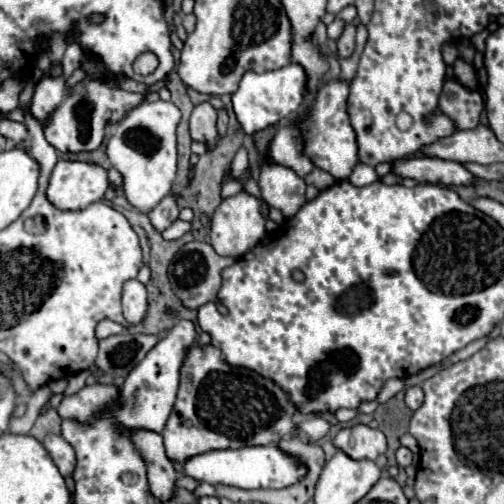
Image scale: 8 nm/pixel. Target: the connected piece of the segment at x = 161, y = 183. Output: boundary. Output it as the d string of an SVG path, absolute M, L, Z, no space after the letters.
M148 101L136 107L124 121L118 123L114 137L108 141L108 159L114 169L124 177L124 195L126 199L142 213L152 211L160 199L170 193L172 181L176 177L176 127L182 119L182 113L172 101Z

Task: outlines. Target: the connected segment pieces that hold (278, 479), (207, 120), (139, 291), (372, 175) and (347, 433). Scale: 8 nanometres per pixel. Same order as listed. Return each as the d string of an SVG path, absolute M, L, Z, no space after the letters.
M276 443L244 449L212 449L208 453L190 457L182 469L196 481L206 481L214 487L230 485L240 489L282 489L302 481L308 475L308 465L300 457L282 451Z
M204 101L192 109L190 115L190 135L194 141L204 141L210 145L210 149L218 141L218 131L216 131L216 109Z
M138 279L126 281L122 291L122 309L130 325L136 325L146 317L146 307L148 307L146 287Z
M358 163L358 165L354 167L354 171L352 171L352 175L348 177L348 181L350 181L352 185L356 185L356 187L370 185L370 183L374 183L376 179L378 179L378 175L376 175L374 167L364 165L364 163Z
M354 425L354 427L344 427L336 437L334 445L342 449L346 455L352 459L376 459L382 455L388 447L386 435L380 429L372 429L368 425Z

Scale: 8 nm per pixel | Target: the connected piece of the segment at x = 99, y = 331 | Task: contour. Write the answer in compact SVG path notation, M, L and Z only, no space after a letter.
M102 319L102 321L98 323L98 327L96 327L96 337L98 337L98 339L104 339L104 337L110 337L110 335L118 335L118 333L122 333L122 331L124 331L122 325L118 325L118 323L110 321L110 319Z

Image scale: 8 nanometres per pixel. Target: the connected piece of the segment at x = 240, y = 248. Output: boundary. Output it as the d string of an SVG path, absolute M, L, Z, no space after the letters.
M240 191L236 193L236 197L224 199L216 209L212 217L212 231L210 231L212 247L222 257L240 257L266 235L264 229L266 221L268 221L268 203L264 199L250 195L248 191Z

